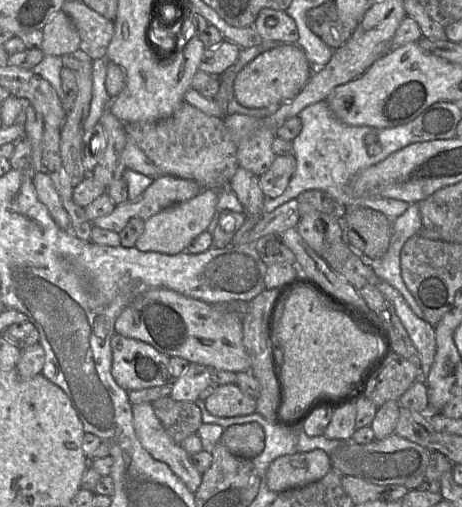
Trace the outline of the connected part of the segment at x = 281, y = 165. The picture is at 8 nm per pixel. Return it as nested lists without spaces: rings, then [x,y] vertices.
[[[295,155],[276,156],[270,168],[259,176],[265,197],[271,199],[280,196],[289,185],[295,170]]]

